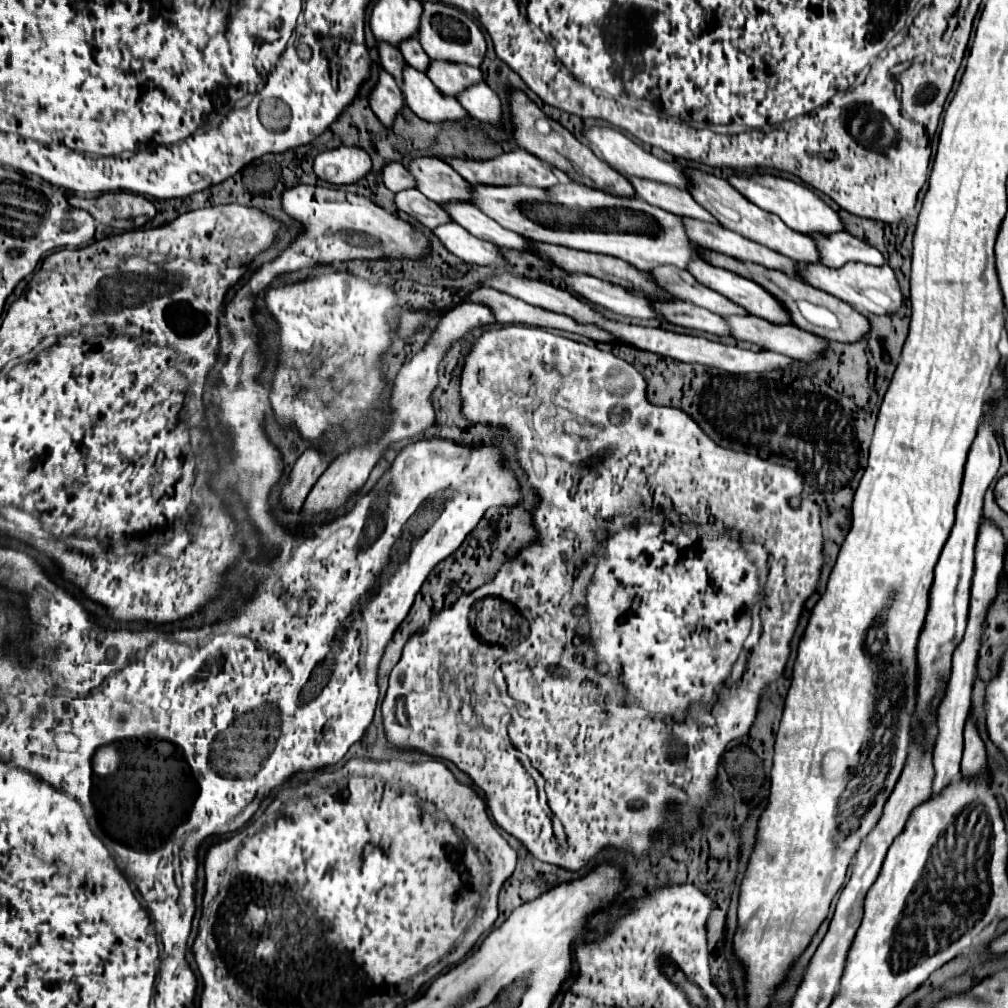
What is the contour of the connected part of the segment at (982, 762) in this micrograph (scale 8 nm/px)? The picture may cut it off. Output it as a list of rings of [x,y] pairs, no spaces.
[[[971,714],[967,716],[963,738],[965,738],[965,750],[963,750],[961,774],[975,776],[987,768],[987,756],[985,756],[985,742],[981,740],[977,724]]]

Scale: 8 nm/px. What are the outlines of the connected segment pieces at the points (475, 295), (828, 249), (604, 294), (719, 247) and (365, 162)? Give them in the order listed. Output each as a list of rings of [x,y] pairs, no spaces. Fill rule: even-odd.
[[[487,286],[477,288],[469,296],[465,296],[461,302],[477,302],[477,304],[487,306],[499,324],[527,324],[527,326],[541,326],[541,328],[559,328],[559,330],[587,336],[595,342],[613,342],[613,338],[601,328],[581,326],[565,314],[555,314],[555,312],[531,306],[495,288],[487,288]]]
[[[833,232],[833,234],[807,234],[813,238],[821,264],[829,268],[839,268],[845,262],[863,262],[881,266],[885,258],[879,250],[869,246],[867,242],[847,234],[847,232]]]
[[[569,274],[567,276],[567,286],[571,286],[575,292],[579,292],[583,298],[587,298],[593,304],[599,304],[611,312],[623,314],[623,316],[633,316],[633,318],[643,318],[643,320],[661,320],[649,306],[645,298],[629,294],[625,288],[603,282],[595,276],[589,274]]]
[[[683,216],[683,224],[685,224],[685,232],[689,234],[689,240],[693,240],[695,244],[739,258],[739,260],[749,260],[749,262],[757,262],[765,268],[773,268],[773,270],[781,270],[787,274],[795,274],[797,272],[797,264],[793,260],[789,260],[787,256],[757,244],[737,232],[725,230],[723,226],[711,224],[711,222],[701,222],[697,218],[689,218]]]
[[[341,146],[319,154],[313,162],[313,172],[319,180],[331,184],[355,184],[371,170],[371,158],[363,148]]]

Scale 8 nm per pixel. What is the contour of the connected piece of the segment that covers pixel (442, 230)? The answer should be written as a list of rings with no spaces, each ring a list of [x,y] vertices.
[[[449,222],[433,230],[435,236],[445,244],[449,252],[459,256],[461,260],[477,266],[491,266],[491,268],[503,268],[505,258],[499,252],[499,248],[487,240],[481,240],[473,234],[469,234],[463,226]]]

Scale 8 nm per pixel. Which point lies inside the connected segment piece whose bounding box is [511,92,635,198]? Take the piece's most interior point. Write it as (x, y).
(560, 149)

